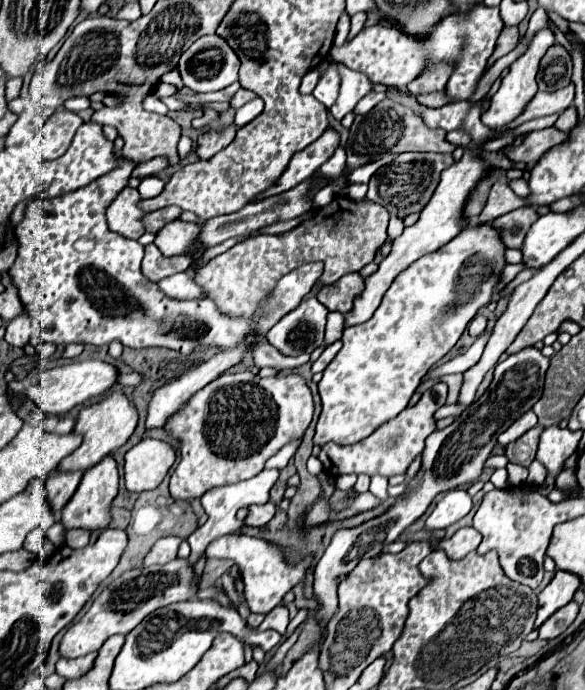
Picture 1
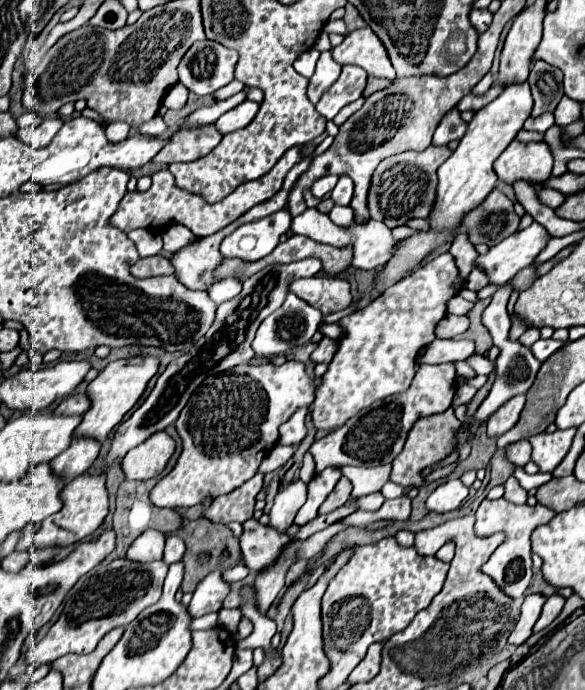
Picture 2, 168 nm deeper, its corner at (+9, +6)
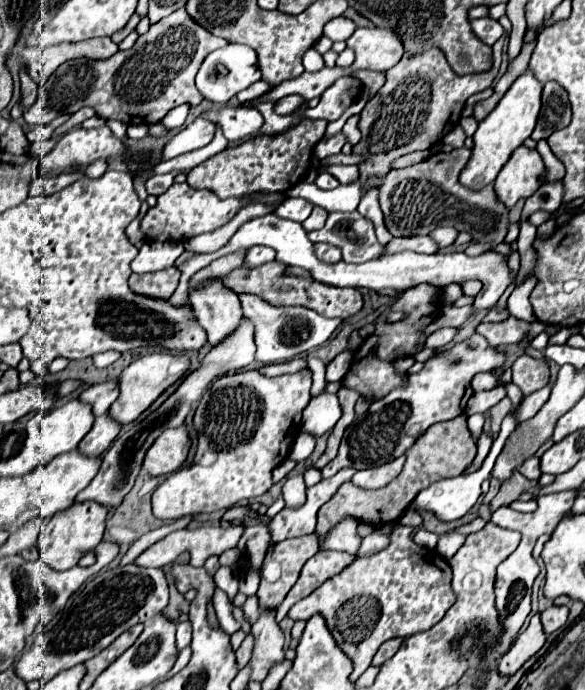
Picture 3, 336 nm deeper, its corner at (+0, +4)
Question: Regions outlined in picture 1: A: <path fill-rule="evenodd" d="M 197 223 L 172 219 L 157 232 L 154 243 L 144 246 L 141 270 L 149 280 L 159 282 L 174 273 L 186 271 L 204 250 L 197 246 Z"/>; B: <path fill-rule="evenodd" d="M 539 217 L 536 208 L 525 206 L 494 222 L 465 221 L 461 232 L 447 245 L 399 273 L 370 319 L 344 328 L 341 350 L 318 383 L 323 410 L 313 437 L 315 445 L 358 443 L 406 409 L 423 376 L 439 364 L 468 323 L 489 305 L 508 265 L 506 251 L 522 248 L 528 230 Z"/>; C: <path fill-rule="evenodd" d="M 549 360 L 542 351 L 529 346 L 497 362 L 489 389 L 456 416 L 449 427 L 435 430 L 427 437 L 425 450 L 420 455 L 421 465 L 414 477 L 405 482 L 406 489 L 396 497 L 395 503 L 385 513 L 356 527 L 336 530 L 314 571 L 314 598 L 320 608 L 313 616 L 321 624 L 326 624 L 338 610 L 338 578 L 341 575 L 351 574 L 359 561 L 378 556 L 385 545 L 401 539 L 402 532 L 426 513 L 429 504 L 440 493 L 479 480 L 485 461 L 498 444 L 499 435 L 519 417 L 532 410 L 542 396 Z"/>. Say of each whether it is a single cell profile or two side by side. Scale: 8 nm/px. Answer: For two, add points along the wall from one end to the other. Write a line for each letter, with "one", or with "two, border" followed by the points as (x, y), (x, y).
A: two, border (154, 242), (157, 248), (165, 255), (188, 253), (193, 260)
B: two, border (492, 222), (501, 231), (502, 240), (507, 248)
C: one

